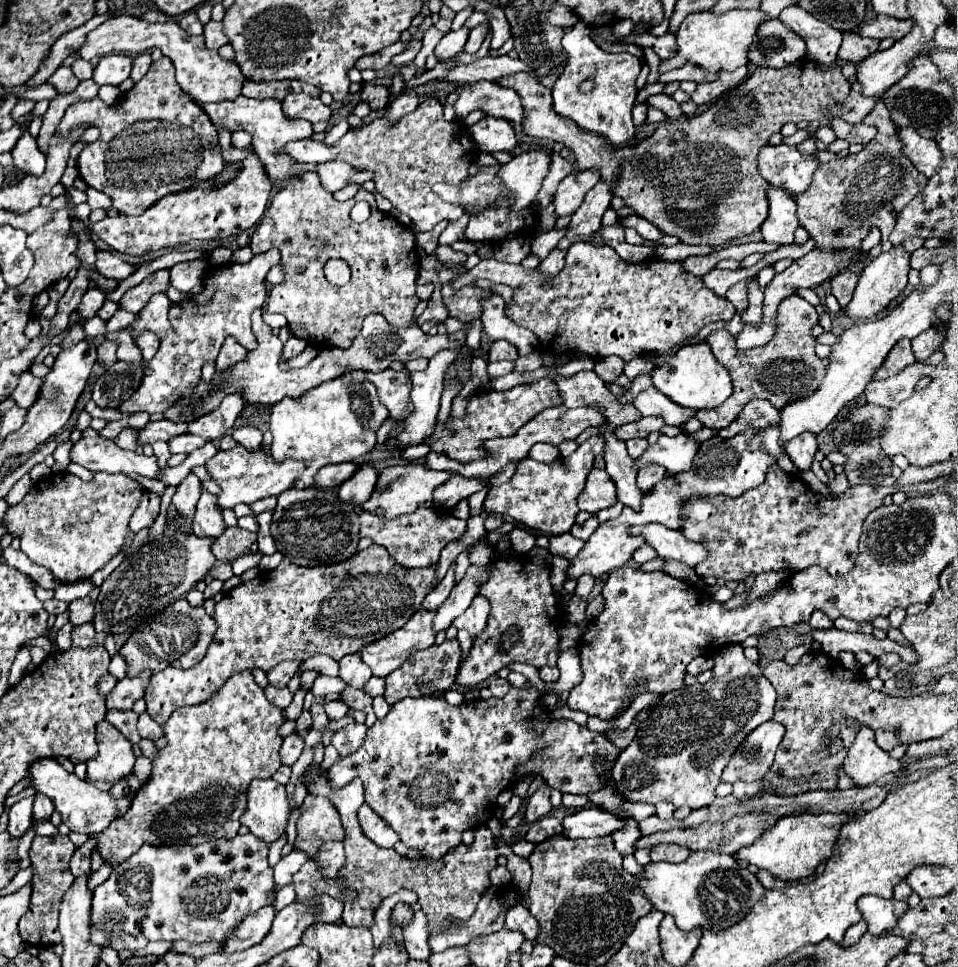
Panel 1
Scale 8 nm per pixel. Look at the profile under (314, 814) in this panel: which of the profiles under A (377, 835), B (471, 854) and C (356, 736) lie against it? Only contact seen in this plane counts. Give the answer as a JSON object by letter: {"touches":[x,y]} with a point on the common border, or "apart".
{"A":"apart","B":{"touches":[338,816]},"C":"apart"}

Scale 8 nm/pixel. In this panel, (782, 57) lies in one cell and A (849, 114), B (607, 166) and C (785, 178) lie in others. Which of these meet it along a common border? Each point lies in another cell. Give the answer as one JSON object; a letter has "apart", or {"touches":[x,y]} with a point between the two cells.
{"A":"apart","B":{"touches":[782,67]},"C":"apart"}

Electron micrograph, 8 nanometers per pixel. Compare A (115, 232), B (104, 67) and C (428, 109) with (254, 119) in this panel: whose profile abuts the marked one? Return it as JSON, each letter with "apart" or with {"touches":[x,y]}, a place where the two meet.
{"A":{"touches":[263,165]},"B":"apart","C":{"touches":[288,153]}}

